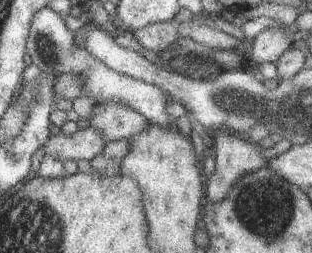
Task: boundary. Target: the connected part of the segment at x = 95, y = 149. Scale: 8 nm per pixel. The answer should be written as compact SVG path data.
M88 125L72 136L54 132L49 143L43 146L45 153L52 153L64 161L93 160L96 156L103 155L105 148L110 144L99 129Z

